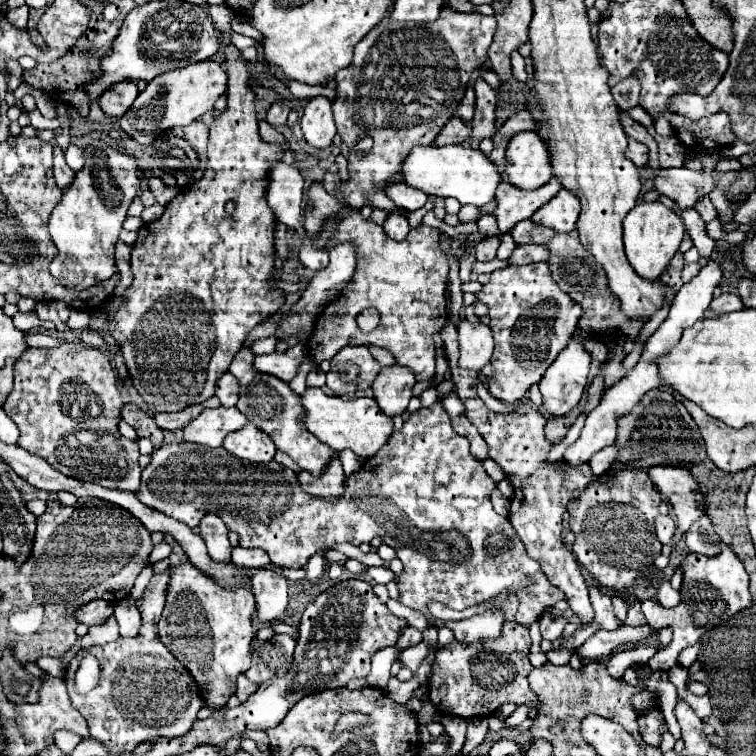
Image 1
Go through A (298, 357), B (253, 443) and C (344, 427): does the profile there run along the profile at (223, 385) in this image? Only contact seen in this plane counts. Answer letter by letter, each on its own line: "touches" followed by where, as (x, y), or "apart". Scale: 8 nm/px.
A: apart
B: apart
C: apart

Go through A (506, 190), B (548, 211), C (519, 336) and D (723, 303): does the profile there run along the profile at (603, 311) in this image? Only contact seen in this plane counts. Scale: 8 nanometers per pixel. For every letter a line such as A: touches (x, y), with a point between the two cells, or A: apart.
A: touches (518, 221)
B: touches (551, 227)
C: touches (566, 293)
D: apart

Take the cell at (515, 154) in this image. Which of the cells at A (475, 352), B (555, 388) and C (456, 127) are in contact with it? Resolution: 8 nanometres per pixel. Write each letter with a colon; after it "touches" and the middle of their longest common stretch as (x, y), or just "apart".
A: apart
B: apart
C: apart

